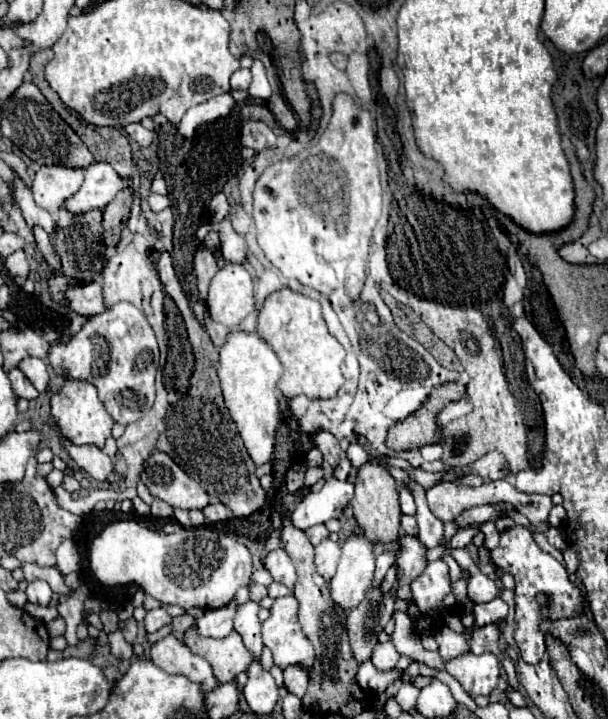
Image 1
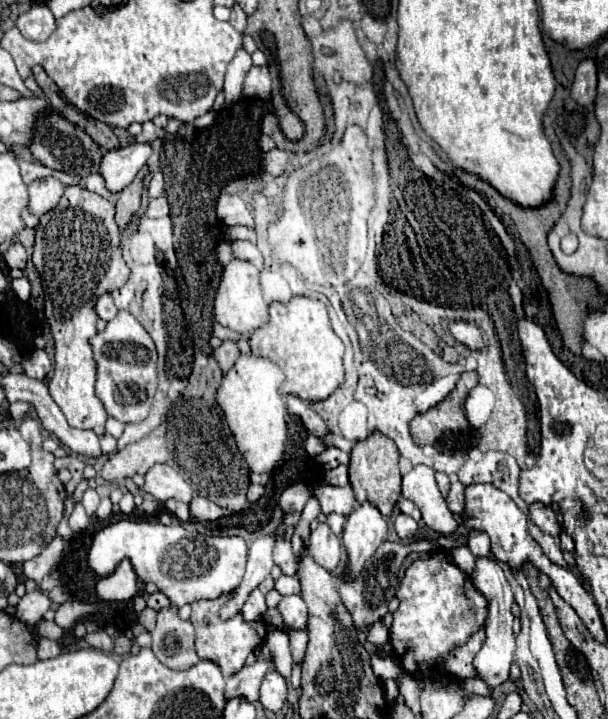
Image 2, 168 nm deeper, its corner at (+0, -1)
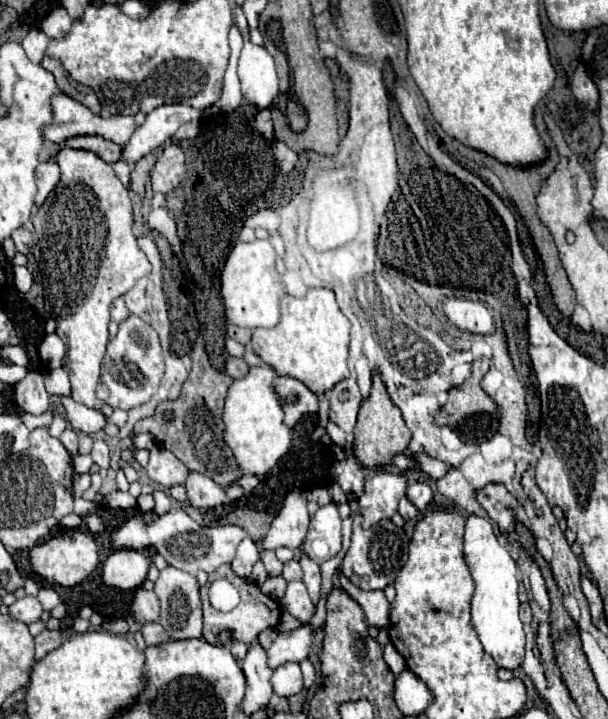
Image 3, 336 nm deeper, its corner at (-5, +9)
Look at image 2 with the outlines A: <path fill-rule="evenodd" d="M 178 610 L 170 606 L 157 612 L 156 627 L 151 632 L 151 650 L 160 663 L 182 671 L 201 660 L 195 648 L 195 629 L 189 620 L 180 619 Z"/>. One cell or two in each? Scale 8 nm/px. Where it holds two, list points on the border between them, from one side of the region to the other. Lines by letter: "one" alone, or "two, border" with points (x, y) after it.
A: one

